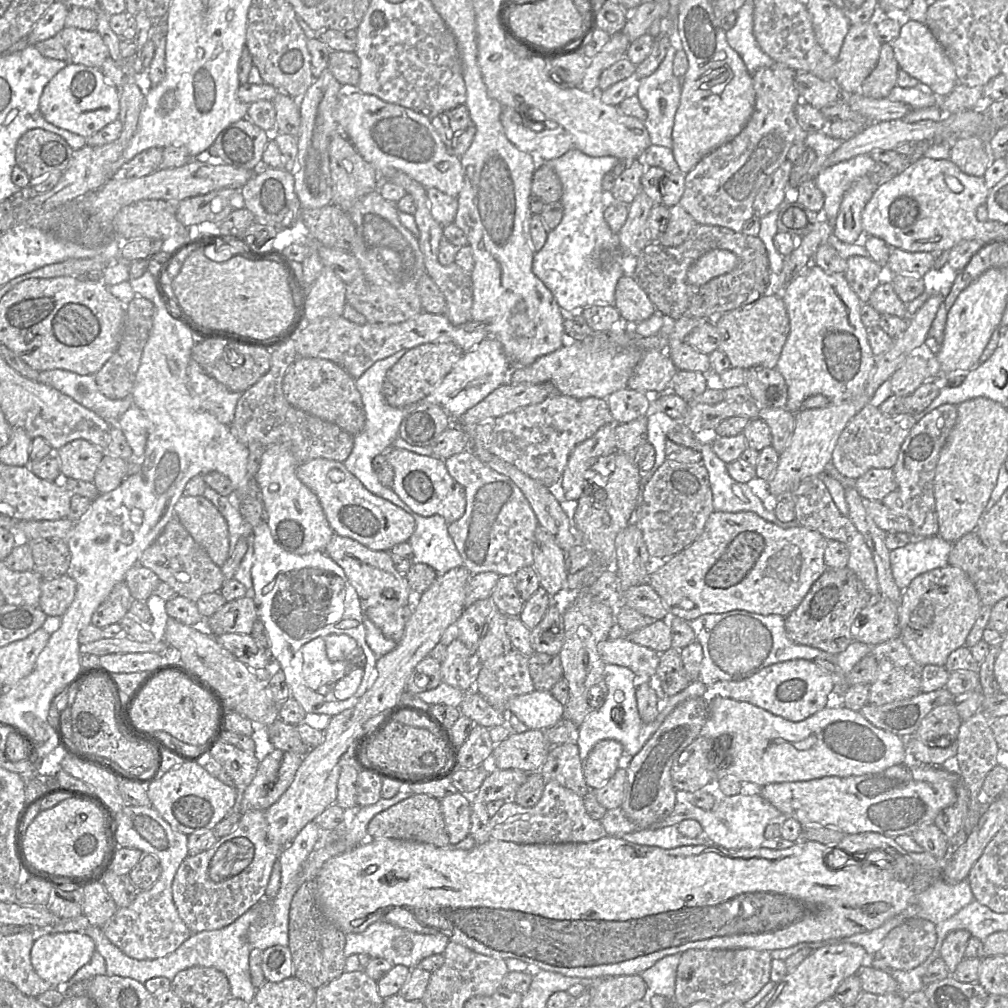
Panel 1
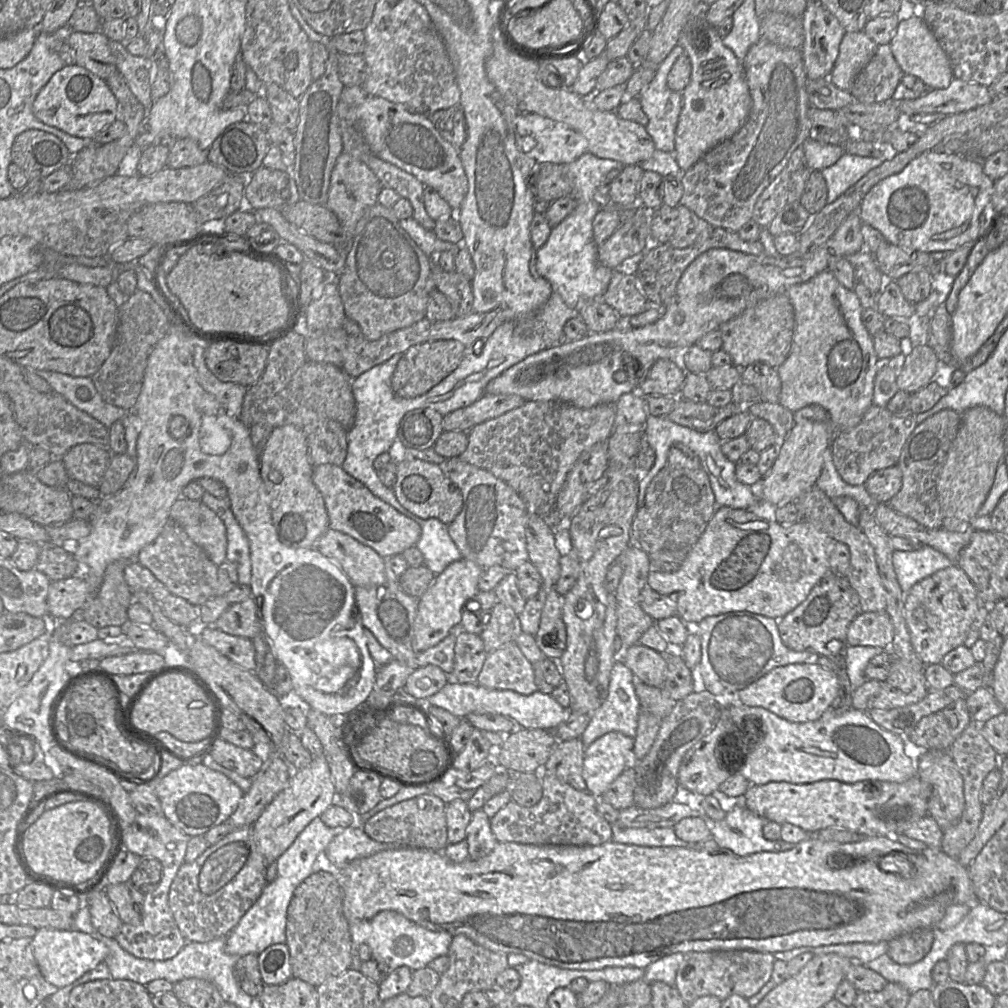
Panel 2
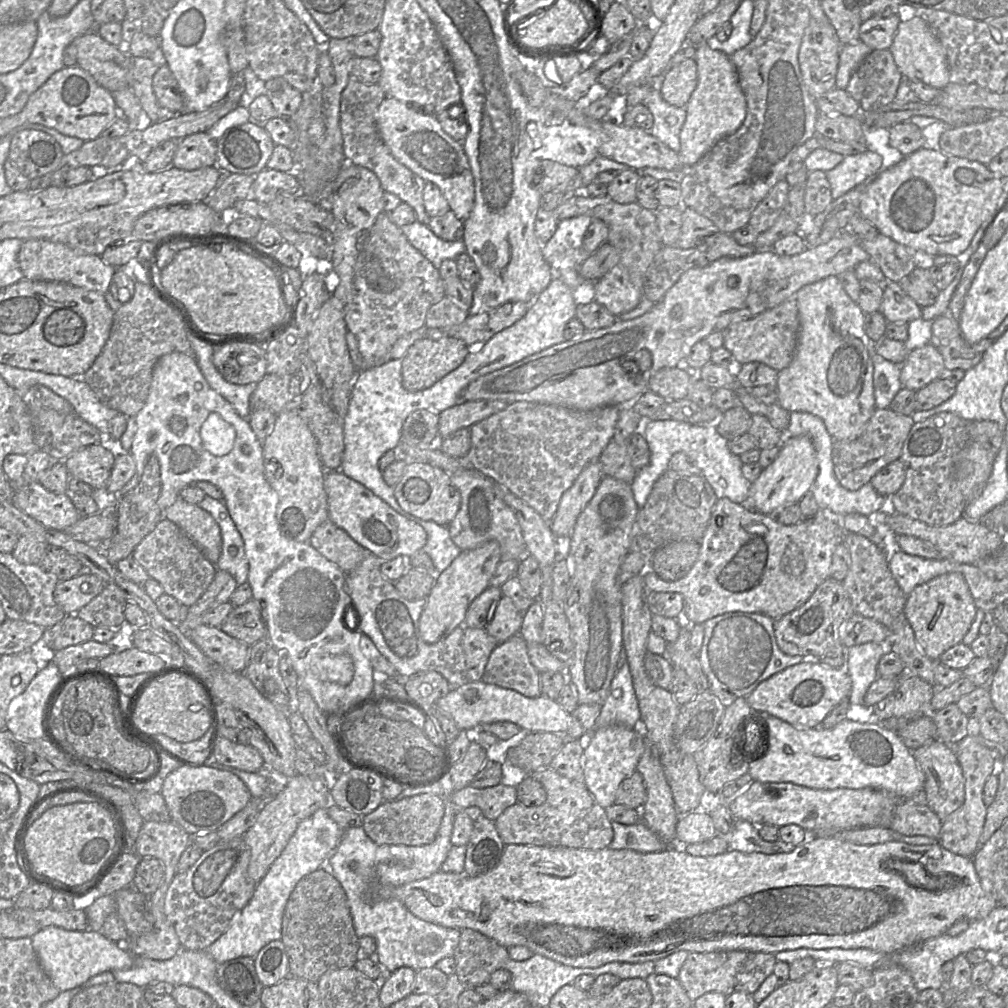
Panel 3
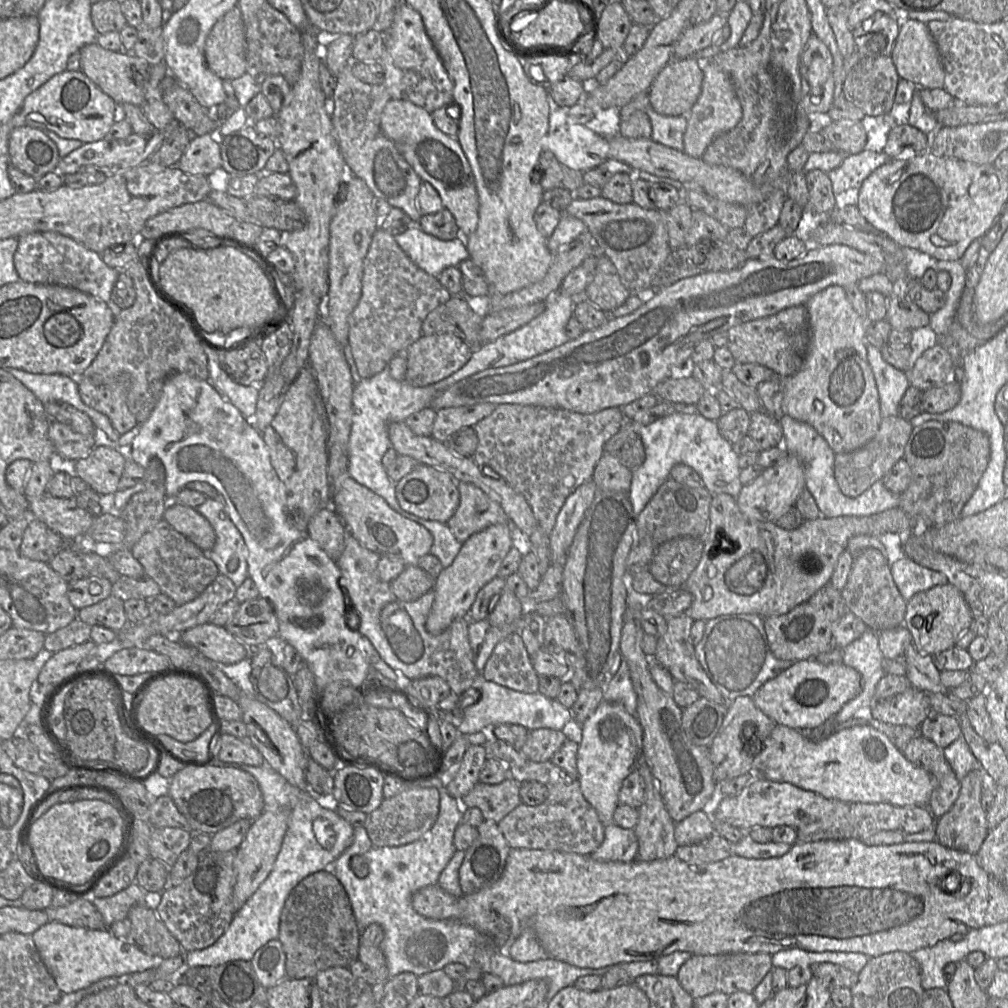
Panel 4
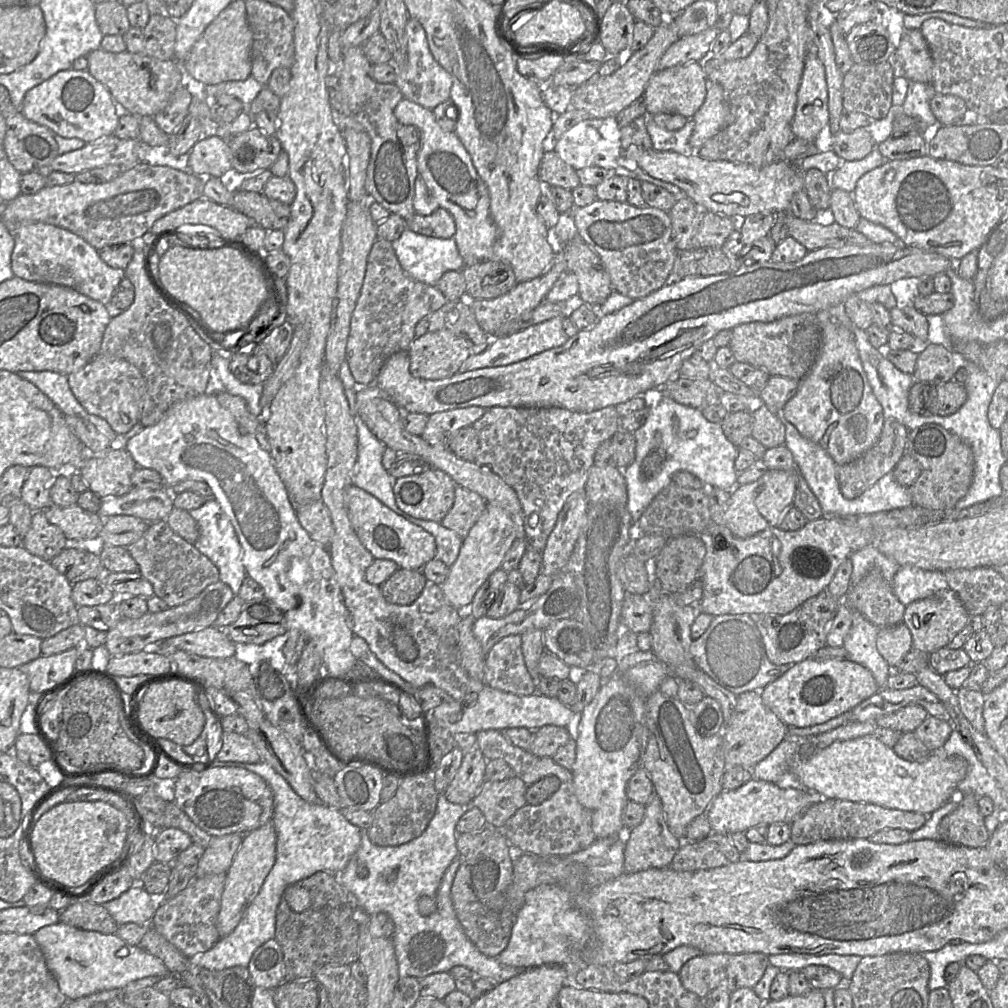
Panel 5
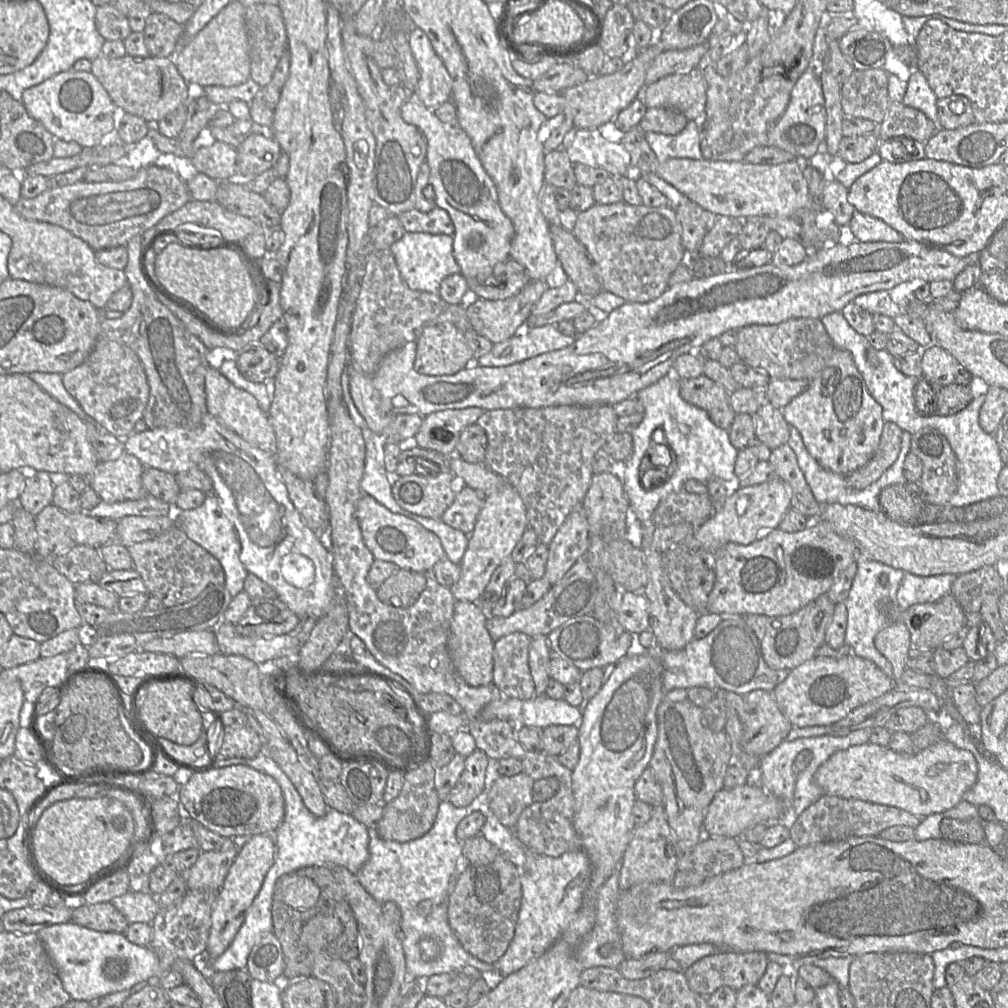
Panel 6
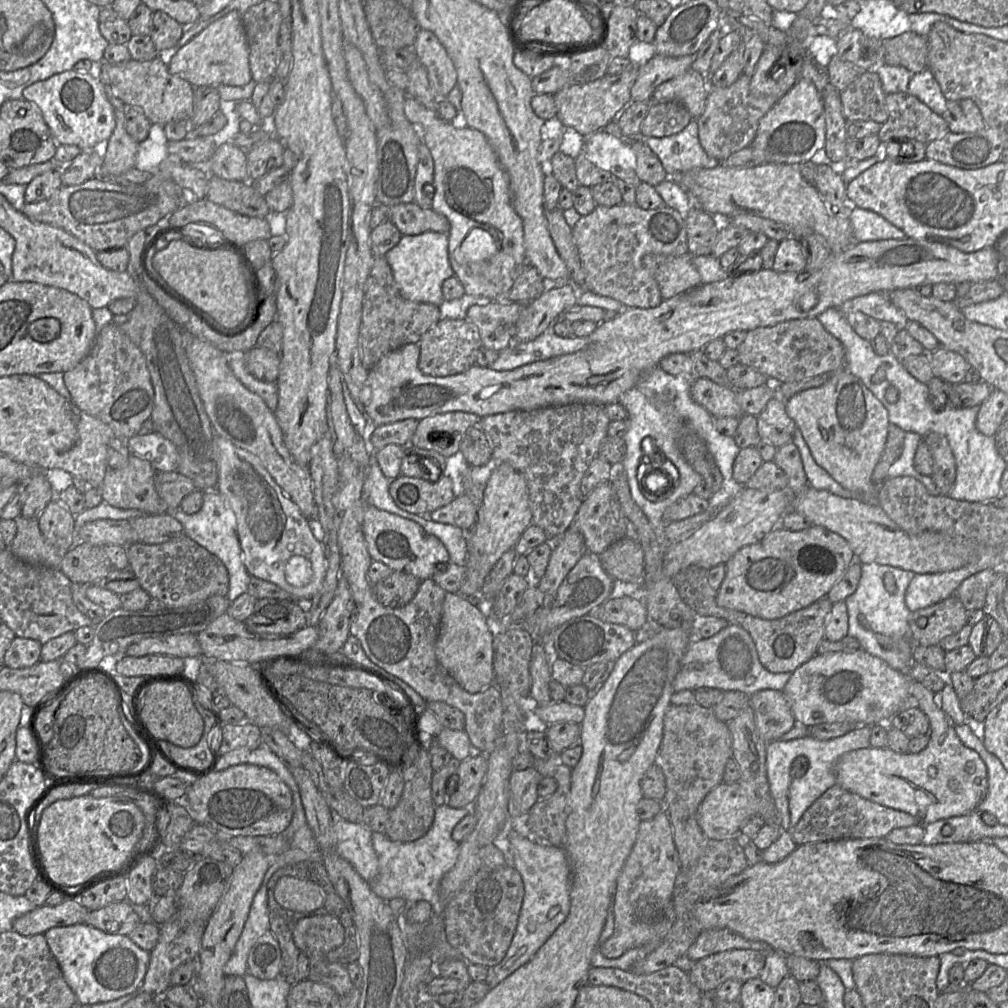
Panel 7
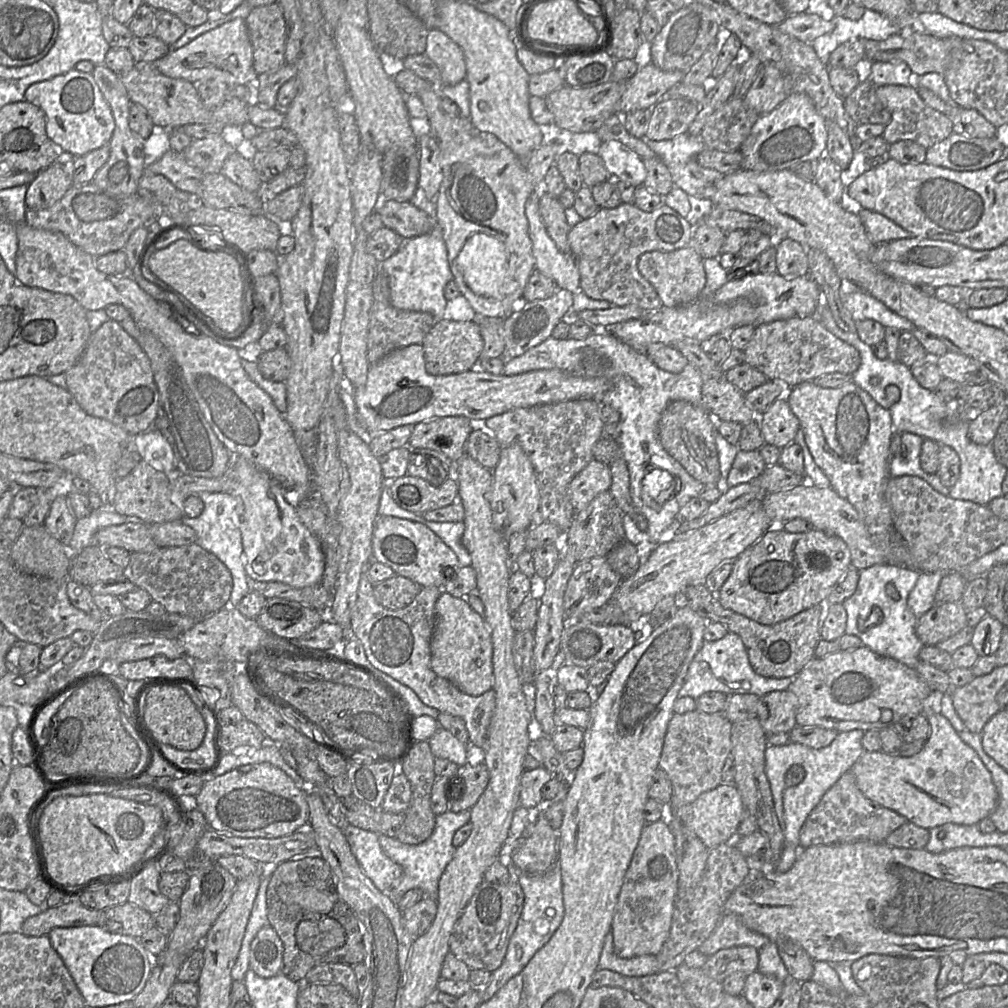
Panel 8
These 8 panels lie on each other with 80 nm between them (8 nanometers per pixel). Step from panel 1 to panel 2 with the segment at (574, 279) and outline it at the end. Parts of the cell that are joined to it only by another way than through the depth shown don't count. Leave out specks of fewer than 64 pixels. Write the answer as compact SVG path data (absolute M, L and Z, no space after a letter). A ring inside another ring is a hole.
M585 152L578 159L566 165L572 187L571 196L575 198L577 205L565 219L551 229L547 241L537 249L536 269L550 283L552 291L557 292L564 303L572 310L578 310L581 303L587 300L601 300L611 280L613 269L603 266L598 261L599 245L594 241L592 222L601 210L600 200L596 192L598 185L605 179L605 175L609 171L617 168L623 169L624 167L616 160L599 158L590 152Z

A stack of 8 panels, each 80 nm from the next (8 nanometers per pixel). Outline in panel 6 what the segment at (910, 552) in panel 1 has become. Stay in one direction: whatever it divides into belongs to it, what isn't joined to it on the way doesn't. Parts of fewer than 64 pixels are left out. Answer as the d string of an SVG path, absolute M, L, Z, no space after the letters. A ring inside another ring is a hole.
M905 573L897 591L897 600L901 610L907 610L915 604L932 603L951 592L958 575L940 574L919 576Z

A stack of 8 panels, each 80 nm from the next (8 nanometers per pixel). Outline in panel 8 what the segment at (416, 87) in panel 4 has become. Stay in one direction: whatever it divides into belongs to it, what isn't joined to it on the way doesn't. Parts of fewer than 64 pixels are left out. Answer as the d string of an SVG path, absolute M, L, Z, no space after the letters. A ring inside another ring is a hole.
M429 29L424 54L439 68L441 85L455 85L466 78L462 49L442 31Z

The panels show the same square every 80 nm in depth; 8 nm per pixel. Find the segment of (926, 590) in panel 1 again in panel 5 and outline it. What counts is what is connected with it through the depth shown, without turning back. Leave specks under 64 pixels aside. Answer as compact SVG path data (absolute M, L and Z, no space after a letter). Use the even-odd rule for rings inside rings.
M948 588L907 605L903 622L911 632L913 649L931 654L936 650L947 647L954 637L969 624L969 618L970 615L957 594Z

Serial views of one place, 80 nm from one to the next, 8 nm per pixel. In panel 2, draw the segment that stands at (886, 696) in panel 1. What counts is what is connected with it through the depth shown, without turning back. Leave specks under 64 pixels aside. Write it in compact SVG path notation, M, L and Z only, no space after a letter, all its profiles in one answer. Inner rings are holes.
M893 655L889 675L872 703L874 709L893 709L915 704L930 692L924 671L904 665Z

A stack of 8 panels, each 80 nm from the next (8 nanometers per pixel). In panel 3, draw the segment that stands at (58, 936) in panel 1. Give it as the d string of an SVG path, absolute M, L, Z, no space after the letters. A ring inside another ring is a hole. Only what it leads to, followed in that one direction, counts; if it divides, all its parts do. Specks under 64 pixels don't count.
M50 926L42 928L31 940L41 967L60 992L78 987L103 972L129 969L134 962L127 949L109 940L102 932L69 931Z

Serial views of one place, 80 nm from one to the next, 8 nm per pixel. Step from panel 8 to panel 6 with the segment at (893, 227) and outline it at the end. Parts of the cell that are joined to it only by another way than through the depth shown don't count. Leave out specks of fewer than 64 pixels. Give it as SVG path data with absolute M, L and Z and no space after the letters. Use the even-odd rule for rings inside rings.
M855 209L852 219L850 220L849 224L846 227L841 227L841 228L846 228L850 236L853 236L853 240L859 241L859 242L892 242L892 243L899 243L904 241L904 236L890 227L888 224L883 222L882 220L875 218L873 216L864 214L859 212L858 210Z

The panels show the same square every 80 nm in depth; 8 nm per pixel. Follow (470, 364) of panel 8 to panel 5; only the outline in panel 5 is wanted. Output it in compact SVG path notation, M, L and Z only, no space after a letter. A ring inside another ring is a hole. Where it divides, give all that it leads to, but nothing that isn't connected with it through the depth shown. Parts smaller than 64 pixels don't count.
M449 330L429 332L415 338L408 353L411 374L425 380L452 377L472 356L465 339Z

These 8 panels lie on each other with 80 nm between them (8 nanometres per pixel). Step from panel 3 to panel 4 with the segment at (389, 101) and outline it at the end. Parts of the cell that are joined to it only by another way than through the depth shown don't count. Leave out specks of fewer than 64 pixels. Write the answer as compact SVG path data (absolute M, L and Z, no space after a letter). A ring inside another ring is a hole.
M391 99L387 102L381 116L381 128L385 135L396 143L422 181L429 182L437 190L444 207L455 217L460 236L467 238L471 235L476 230L479 221L479 198L472 169L457 138L442 132L435 125L432 113L405 99Z

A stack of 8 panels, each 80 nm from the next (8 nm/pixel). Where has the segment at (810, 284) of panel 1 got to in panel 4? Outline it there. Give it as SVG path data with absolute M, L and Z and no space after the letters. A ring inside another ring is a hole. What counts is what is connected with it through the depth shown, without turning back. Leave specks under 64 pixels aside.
M832 285L813 295L805 307L811 338L802 367L783 380L782 413L811 425L835 454L847 453L867 444L878 432L882 415L879 394L867 359L866 323L853 308L843 287Z

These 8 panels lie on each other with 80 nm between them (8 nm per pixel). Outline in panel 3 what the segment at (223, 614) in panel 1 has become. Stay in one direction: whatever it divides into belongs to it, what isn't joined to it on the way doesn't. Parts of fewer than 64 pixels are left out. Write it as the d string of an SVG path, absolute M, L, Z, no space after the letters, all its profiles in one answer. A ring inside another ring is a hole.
M253 598L234 607L219 628L249 646L267 637L261 604Z

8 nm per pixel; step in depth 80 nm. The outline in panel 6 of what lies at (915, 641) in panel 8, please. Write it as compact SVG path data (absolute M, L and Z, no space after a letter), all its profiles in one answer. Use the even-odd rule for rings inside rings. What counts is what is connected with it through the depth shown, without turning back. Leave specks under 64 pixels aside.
M857 555L857 572L847 598L847 628L845 643L852 647L852 654L867 659L877 665L888 677L893 676L893 667L889 660L879 652L874 644L875 636L892 622L882 612L882 601L897 600L897 591L905 572L864 555Z

